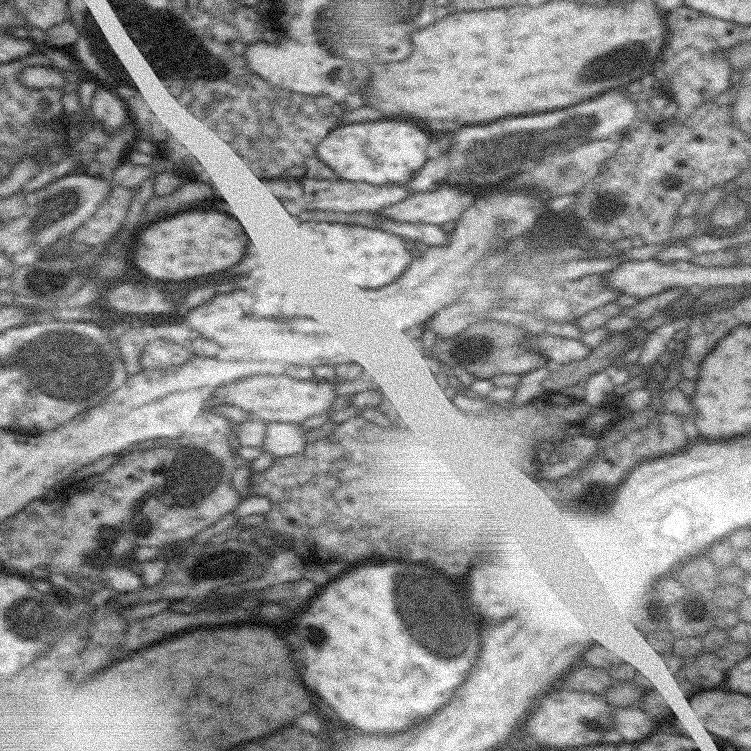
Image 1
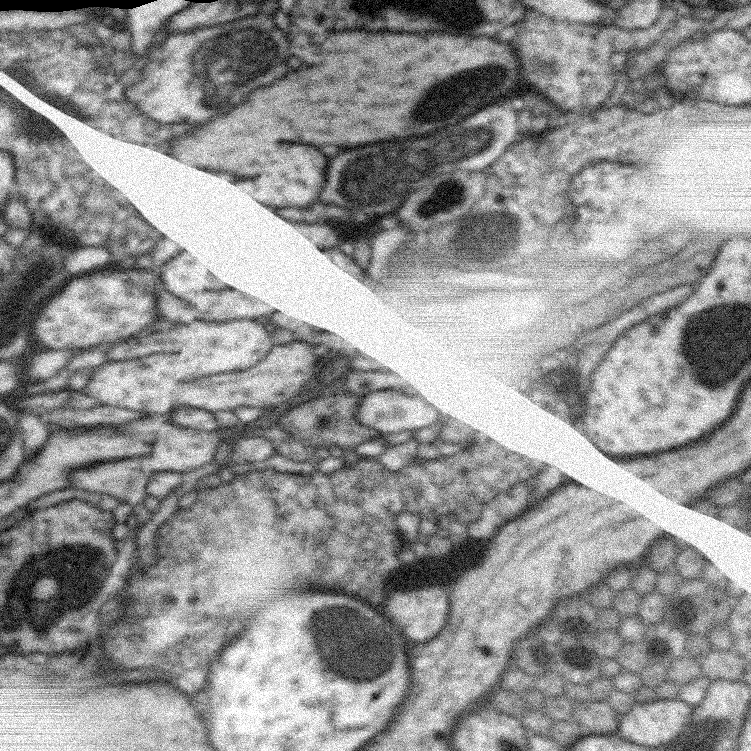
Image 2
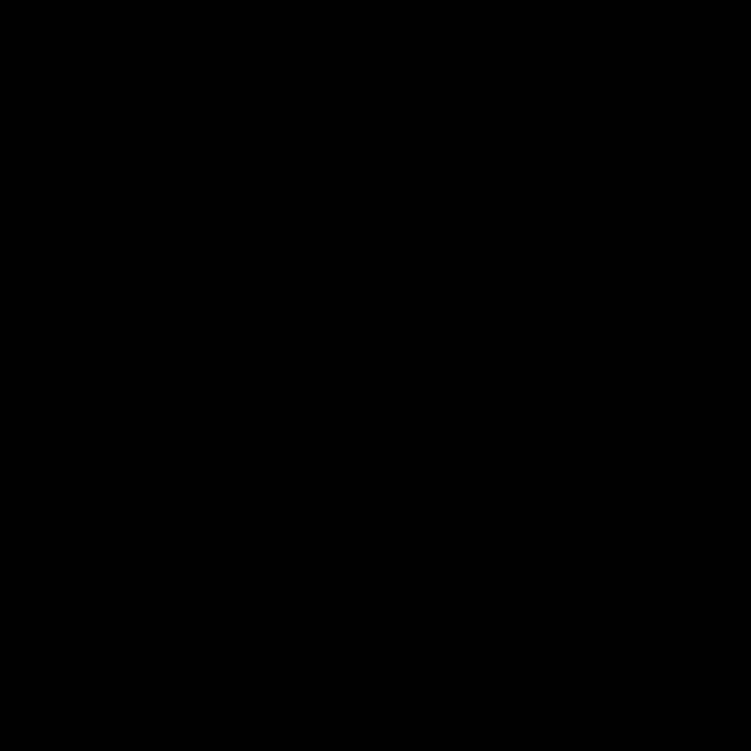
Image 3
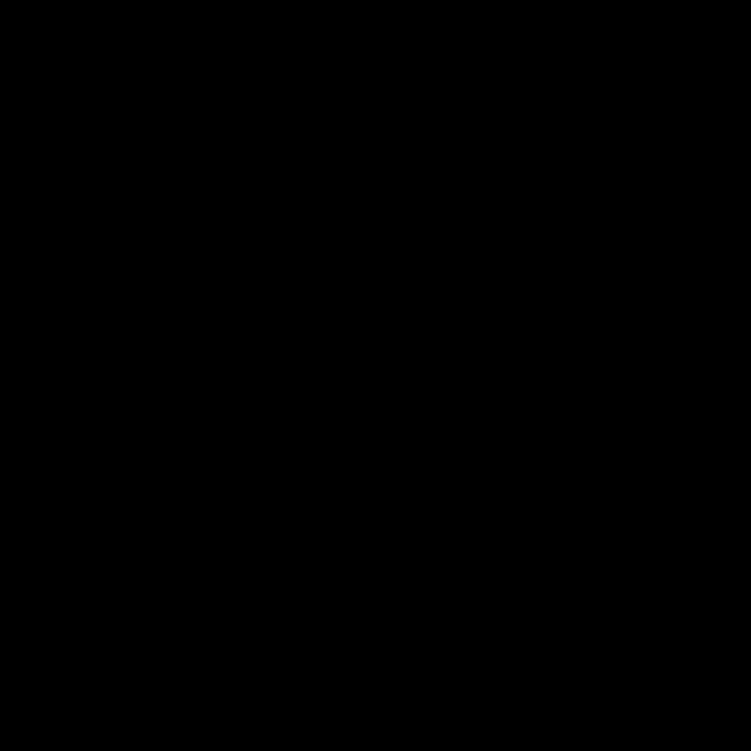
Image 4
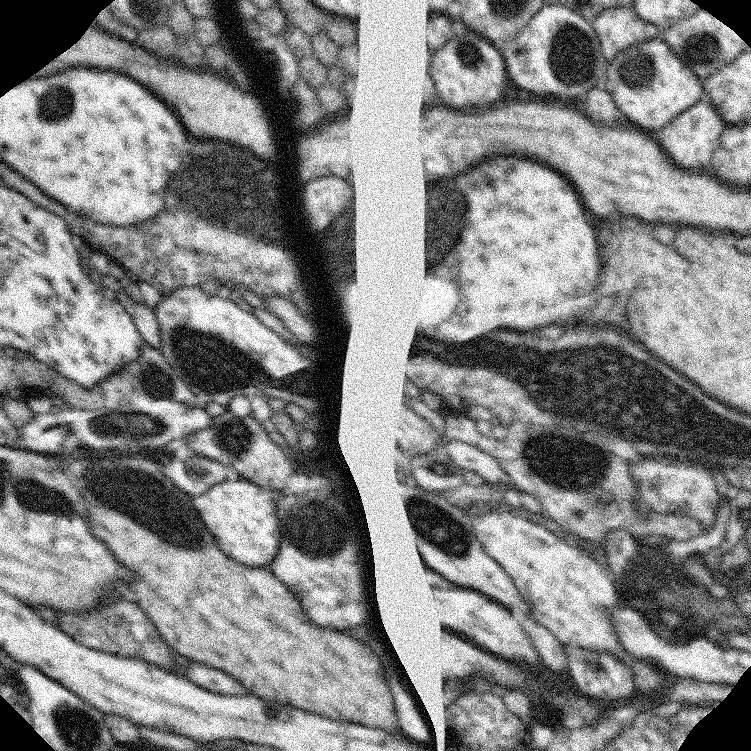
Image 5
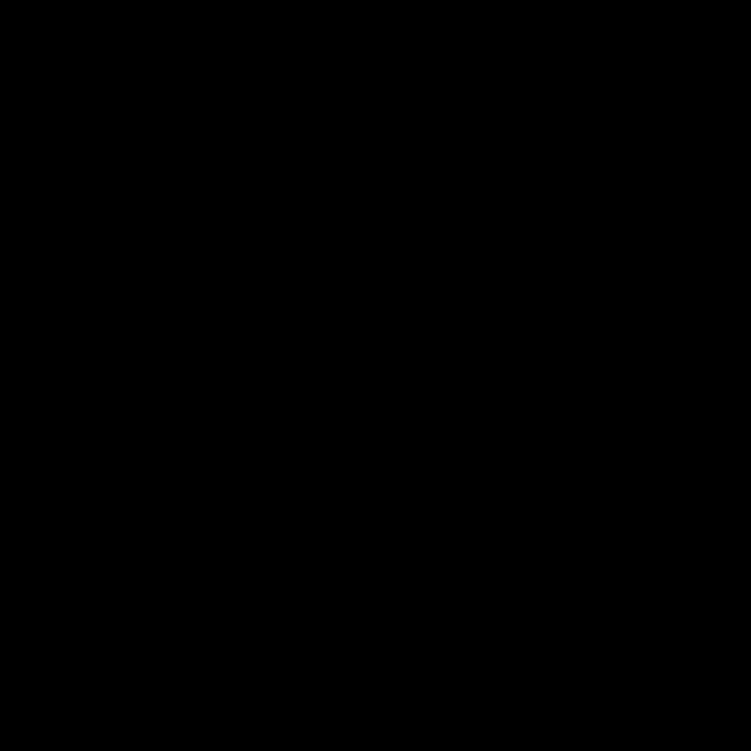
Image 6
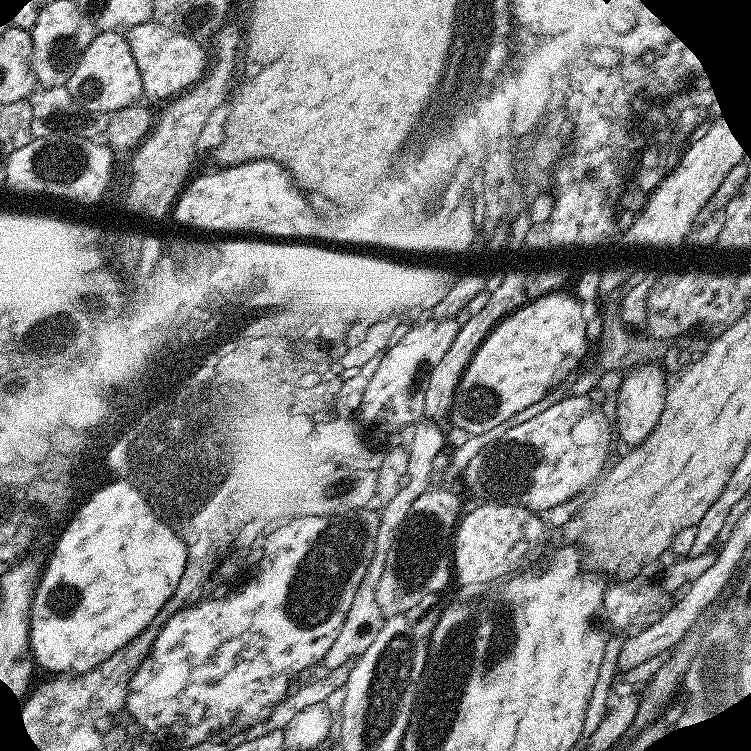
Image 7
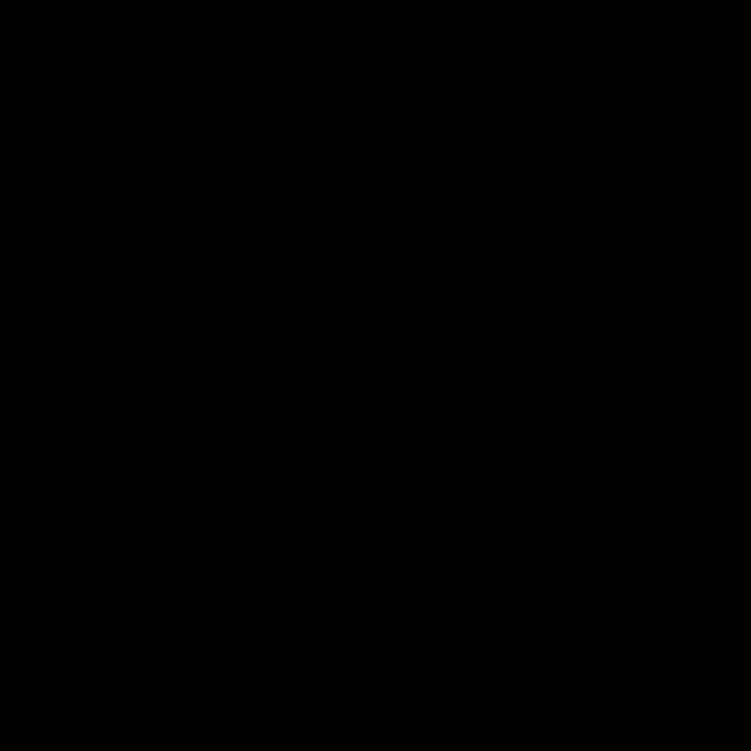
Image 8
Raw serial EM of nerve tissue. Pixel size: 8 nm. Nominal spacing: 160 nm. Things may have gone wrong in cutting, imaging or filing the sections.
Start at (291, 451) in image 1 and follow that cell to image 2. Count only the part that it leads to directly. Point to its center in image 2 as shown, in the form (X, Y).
(284, 466)

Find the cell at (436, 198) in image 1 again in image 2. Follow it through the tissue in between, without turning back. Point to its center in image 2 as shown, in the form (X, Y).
(220, 306)

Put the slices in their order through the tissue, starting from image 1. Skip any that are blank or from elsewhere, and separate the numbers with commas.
1, 2, 5, 7

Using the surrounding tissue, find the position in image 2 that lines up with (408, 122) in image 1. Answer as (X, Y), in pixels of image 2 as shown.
(300, 143)

